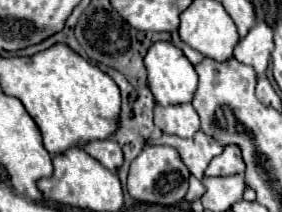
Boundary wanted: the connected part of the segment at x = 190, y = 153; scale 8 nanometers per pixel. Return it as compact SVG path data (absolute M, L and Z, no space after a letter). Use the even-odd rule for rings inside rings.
M203 132L195 134L195 138L179 138L173 134L161 134L159 138L147 138L145 144L167 144L173 146L179 152L179 158L183 160L183 164L189 168L189 172L195 178L203 178L209 162L219 156L223 152L223 146L211 138L207 138Z

